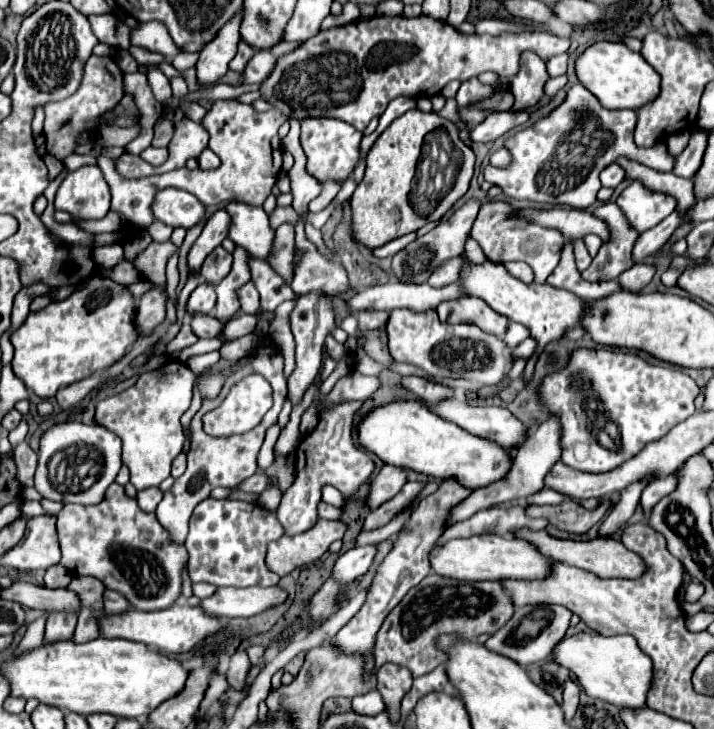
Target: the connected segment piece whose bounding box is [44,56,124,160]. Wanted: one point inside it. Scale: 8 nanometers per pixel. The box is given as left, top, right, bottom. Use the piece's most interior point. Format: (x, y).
(100, 89)

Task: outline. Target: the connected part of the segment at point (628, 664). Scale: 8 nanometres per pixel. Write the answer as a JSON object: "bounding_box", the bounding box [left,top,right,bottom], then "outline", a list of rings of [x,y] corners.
{"bounding_box":[554,634,654,710],"outline":[[[576,634],[564,638],[554,648],[554,662],[566,666],[578,676],[580,686],[588,696],[600,698],[614,706],[638,710],[646,708],[648,692],[652,688],[654,664],[650,656],[646,656],[632,636],[600,636],[600,634]]]}

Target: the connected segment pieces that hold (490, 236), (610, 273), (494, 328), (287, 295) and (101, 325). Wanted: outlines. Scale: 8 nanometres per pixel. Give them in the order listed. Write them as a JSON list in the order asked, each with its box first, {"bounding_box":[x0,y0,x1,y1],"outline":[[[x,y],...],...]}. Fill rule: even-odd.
[{"bounding_box":[470,200,564,284],"outline":[[[490,200],[480,208],[480,214],[474,222],[470,236],[480,244],[480,248],[484,250],[490,262],[498,262],[498,264],[510,260],[526,262],[534,270],[536,284],[544,284],[546,278],[554,272],[554,268],[560,262],[560,252],[564,246],[564,236],[558,230],[526,224],[514,216],[514,208],[510,204],[498,200]]]},{"bounding_box":[582,202,634,280],"outline":[[[604,202],[600,208],[592,212],[596,218],[604,220],[610,230],[610,238],[602,242],[592,264],[582,272],[584,280],[602,280],[602,278],[618,278],[624,270],[632,266],[630,248],[634,246],[634,230],[626,226],[626,218],[614,202]]]},{"bounding_box":[436,296,508,336],"outline":[[[474,296],[442,302],[436,312],[444,324],[476,324],[480,330],[494,336],[506,332],[508,326],[508,318],[502,318],[502,314],[494,312],[490,306],[486,306],[486,302]]]},{"bounding_box":[248,256,296,312],"outline":[[[250,256],[248,266],[250,266],[252,282],[254,282],[256,290],[260,292],[260,308],[264,312],[274,312],[278,308],[278,304],[282,304],[284,300],[296,298],[292,288],[284,284],[284,280],[268,266],[268,262]]]},{"bounding_box":[10,276,138,398],"outline":[[[92,276],[86,288],[38,312],[30,312],[26,322],[10,334],[10,342],[16,348],[14,374],[38,398],[52,398],[62,386],[70,386],[122,358],[124,350],[138,338],[132,322],[134,310],[136,304],[128,288]]]}]

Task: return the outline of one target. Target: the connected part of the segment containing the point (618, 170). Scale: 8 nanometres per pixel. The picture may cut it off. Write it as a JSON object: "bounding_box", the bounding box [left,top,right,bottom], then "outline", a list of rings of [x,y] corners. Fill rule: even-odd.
{"bounding_box":[600,164,626,188],"outline":[[[610,164],[610,166],[606,166],[606,168],[600,172],[600,182],[602,182],[602,186],[612,186],[612,188],[616,188],[624,178],[626,178],[626,172],[624,172],[624,168],[618,166],[618,164]]]}

